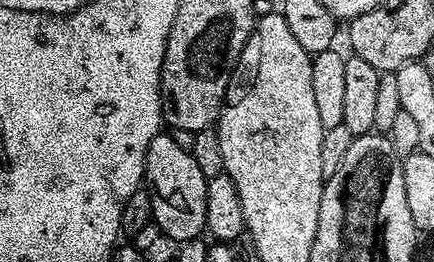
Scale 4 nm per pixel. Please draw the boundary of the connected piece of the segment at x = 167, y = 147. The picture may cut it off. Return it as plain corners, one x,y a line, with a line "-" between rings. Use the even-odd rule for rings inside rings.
168,133
152,137
146,158
145,182
152,201
152,221
167,240
174,239
173,242
179,244
199,238
206,231
206,180
204,173
200,173
200,165
196,165
196,157
176,145

